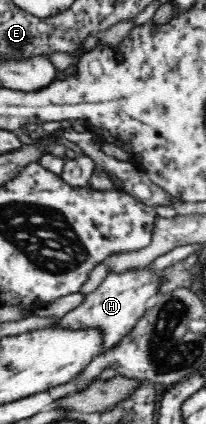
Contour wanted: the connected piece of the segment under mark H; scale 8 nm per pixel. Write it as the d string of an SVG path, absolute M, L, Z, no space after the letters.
M151 265L109 273L104 279L99 288L88 294L84 303L67 312L58 325L73 329L101 327L101 333L105 333L103 349L107 352L137 324L146 313L147 300L159 294L166 280L163 278L163 271L153 269Z

